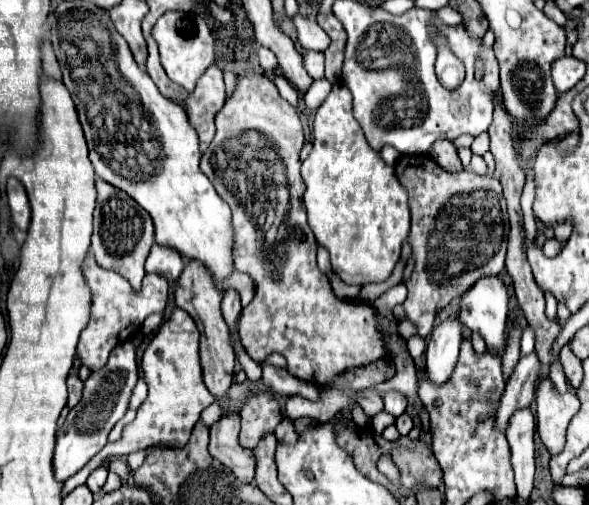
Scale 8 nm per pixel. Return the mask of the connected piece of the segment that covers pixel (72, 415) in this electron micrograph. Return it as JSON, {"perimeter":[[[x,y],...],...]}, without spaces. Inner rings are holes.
{"perimeter":[[[126,341],[114,347],[110,353],[110,359],[106,363],[108,373],[90,373],[90,377],[84,381],[84,393],[82,403],[78,403],[74,409],[70,409],[66,425],[62,435],[58,435],[56,441],[56,453],[54,453],[54,471],[58,481],[66,481],[74,473],[78,473],[104,445],[110,429],[122,419],[130,405],[132,389],[138,381],[138,365],[136,365],[136,347]]]}

